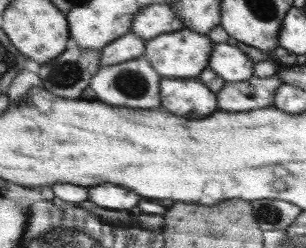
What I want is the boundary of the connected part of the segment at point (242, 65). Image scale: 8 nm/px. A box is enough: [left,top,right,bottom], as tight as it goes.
[208,42,254,83]

